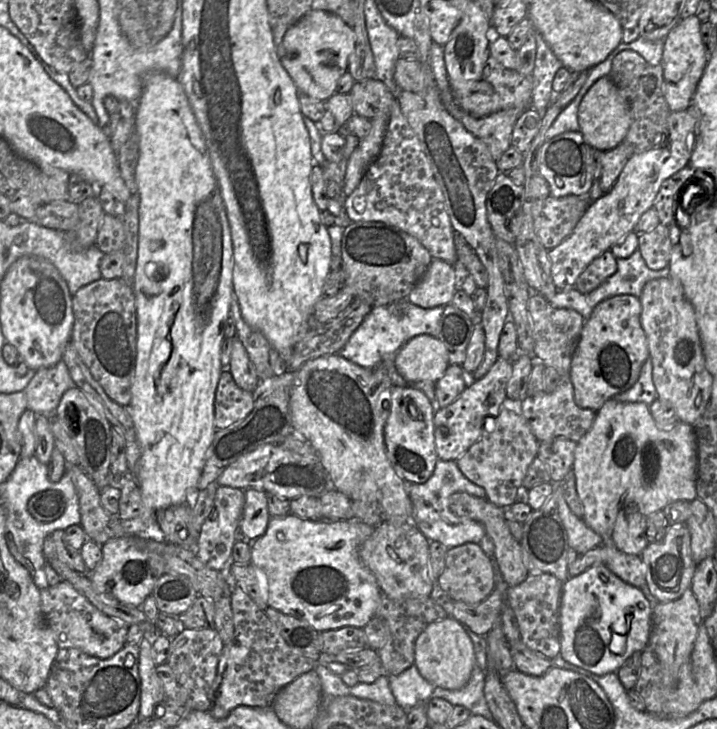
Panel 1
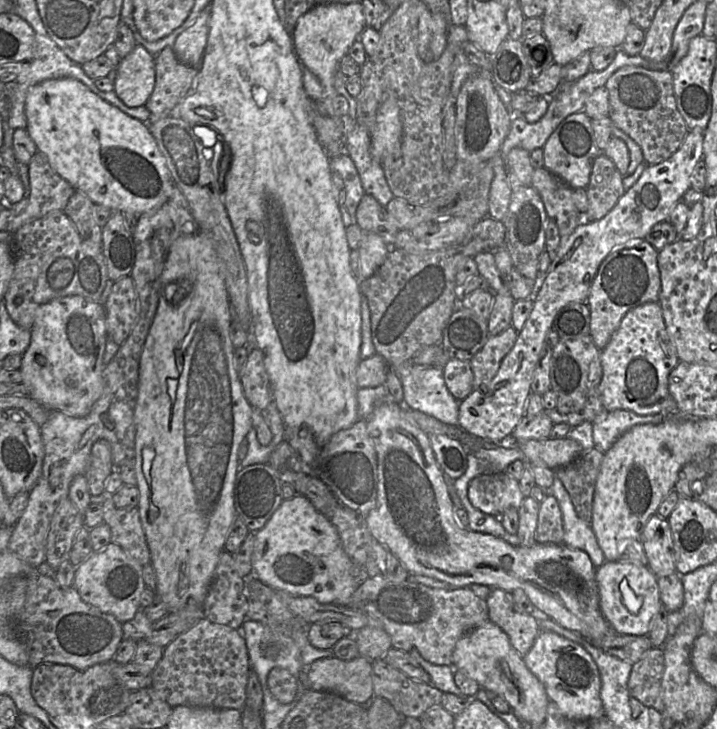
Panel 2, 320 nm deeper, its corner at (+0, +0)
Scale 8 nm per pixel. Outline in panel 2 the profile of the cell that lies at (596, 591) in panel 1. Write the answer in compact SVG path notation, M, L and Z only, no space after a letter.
M605 561L596 568L599 605L604 618L618 634L647 635L660 609L657 576L646 565L630 561Z

